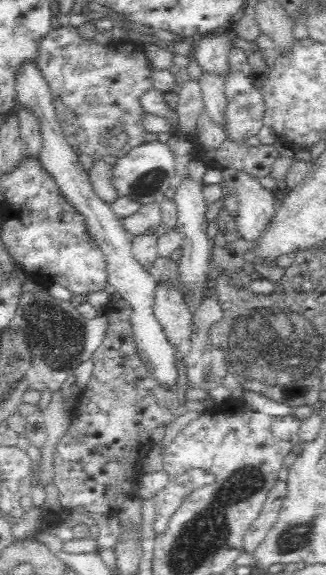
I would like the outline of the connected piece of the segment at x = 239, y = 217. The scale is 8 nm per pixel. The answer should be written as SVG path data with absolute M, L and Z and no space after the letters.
M222 169L221 184L237 197L239 205L235 221L238 234L244 240L254 242L272 220L278 200L272 190L260 184L257 177L237 169Z

